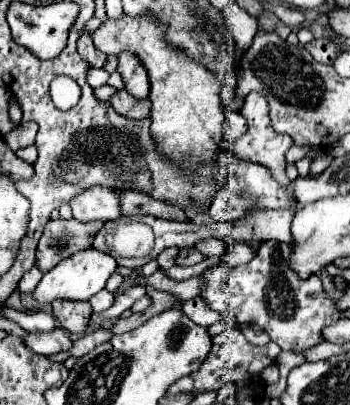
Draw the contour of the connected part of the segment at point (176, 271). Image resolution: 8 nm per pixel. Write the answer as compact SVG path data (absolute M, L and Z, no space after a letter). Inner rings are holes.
M204 259L202 263L198 263L198 265L183 267L174 265L169 269L164 269L162 267L158 268L158 271L164 272L168 277L173 280L182 281L189 279L190 277L198 275L198 273L202 273L206 267L210 267L212 263L210 263L210 259Z

